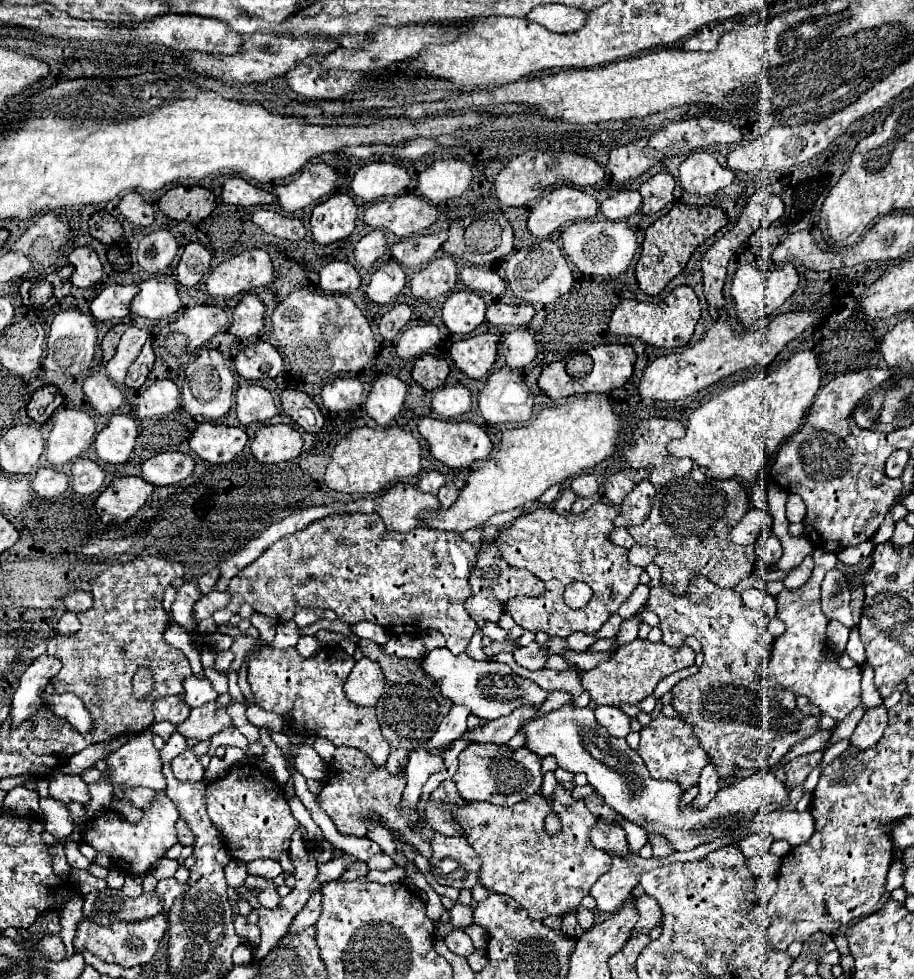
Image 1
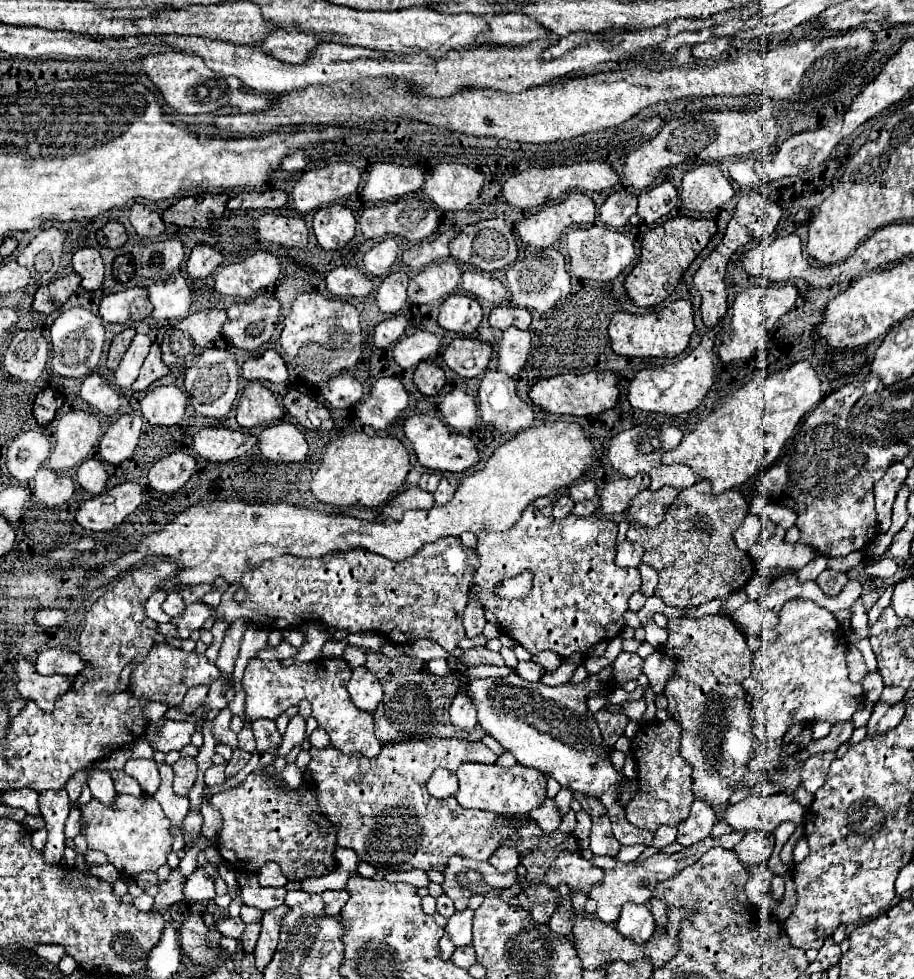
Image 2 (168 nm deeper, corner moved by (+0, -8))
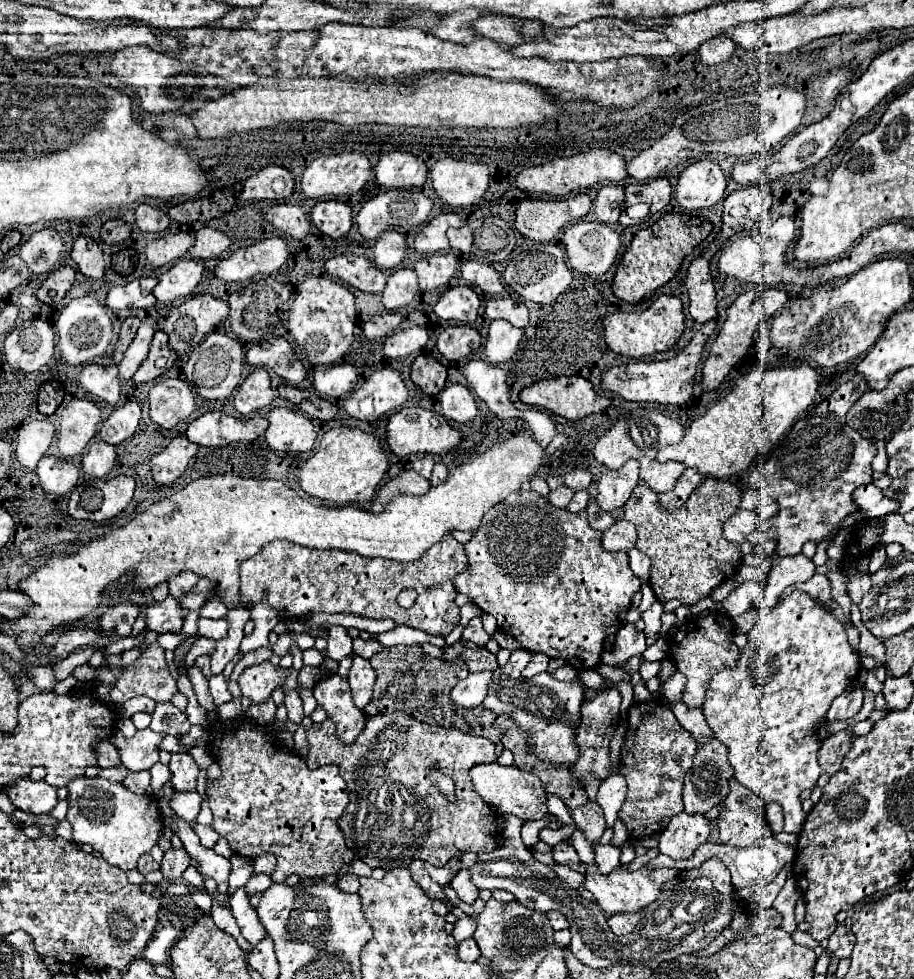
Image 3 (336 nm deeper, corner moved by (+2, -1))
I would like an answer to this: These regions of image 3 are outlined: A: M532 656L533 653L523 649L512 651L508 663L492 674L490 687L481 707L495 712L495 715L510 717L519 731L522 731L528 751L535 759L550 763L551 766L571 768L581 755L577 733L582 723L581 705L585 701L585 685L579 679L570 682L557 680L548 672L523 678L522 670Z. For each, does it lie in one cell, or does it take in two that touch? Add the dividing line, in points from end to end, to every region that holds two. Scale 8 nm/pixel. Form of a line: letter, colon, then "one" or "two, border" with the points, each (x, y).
A: one

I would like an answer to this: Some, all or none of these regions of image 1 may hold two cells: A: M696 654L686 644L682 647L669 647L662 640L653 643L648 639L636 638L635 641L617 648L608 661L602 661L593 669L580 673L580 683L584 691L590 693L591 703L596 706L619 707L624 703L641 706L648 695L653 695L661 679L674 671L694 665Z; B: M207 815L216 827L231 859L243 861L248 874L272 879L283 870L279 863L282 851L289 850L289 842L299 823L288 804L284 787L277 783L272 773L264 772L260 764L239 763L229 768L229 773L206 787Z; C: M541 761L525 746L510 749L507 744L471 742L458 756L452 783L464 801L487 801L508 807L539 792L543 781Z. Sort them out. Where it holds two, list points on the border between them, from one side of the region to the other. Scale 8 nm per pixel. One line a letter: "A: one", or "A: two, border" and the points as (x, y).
A: one
B: two, border (278, 860), (265, 857), (256, 858), (245, 863)
C: one

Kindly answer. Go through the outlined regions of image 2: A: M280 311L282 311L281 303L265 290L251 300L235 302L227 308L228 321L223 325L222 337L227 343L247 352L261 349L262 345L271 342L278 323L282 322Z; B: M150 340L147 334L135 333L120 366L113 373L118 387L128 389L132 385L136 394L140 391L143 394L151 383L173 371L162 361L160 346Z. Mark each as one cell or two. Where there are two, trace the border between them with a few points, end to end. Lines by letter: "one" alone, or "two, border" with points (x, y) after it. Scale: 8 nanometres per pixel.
A: one
B: two, border (152, 342), (142, 363), (132, 384)

